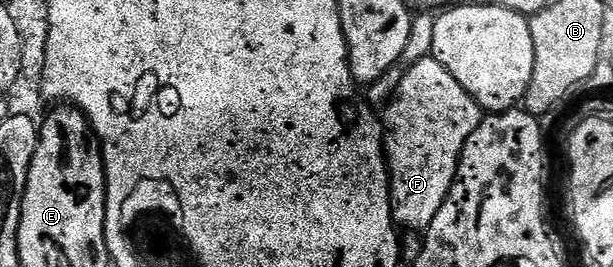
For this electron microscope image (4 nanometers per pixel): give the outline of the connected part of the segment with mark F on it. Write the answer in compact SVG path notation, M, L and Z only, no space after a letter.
M429 55L423 57L403 72L400 85L382 111L383 152L387 160L393 217L401 228L408 227L418 233L425 232L443 206L458 170L463 145L484 116L475 100L441 67L438 60Z

